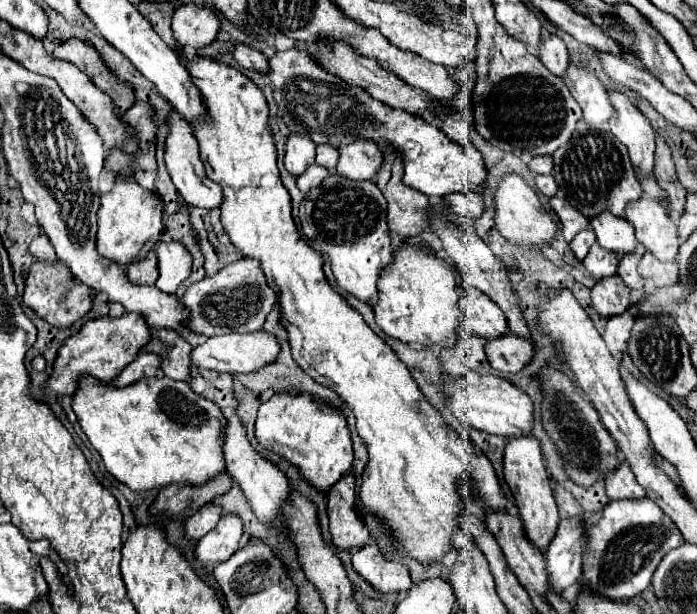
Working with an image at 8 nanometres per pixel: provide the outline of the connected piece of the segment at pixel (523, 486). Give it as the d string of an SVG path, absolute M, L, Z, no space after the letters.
M513 437L509 439L509 445L505 447L505 481L515 497L515 505L519 507L519 515L523 519L525 537L541 551L549 547L549 541L557 533L559 525L559 513L557 503L553 499L553 491L549 485L549 475L543 463L543 453L539 447L539 441L535 437Z

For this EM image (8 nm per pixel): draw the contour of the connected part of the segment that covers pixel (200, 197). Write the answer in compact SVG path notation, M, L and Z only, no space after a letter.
M177 111L171 113L171 131L169 131L167 141L165 141L165 163L167 163L167 171L173 179L179 195L183 197L183 201L187 205L201 207L201 209L219 209L221 207L223 191L221 191L221 187L217 187L213 181L207 179L207 175L203 171L203 163L199 159L197 141L193 139L191 127L187 125L185 119L179 117Z

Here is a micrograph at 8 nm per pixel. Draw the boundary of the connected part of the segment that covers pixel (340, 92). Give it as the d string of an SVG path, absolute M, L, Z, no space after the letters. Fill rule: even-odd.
M297 49L277 53L273 59L269 59L269 65L271 71L267 77L271 79L275 89L279 117L291 133L305 133L317 145L327 143L333 147L349 143L357 137L371 137L381 149L385 149L385 145L391 143L403 157L405 185L419 189L429 197L449 195L443 199L449 201L449 213L453 213L453 221L457 223L473 223L483 215L485 203L481 195L467 193L467 189L481 191L487 179L483 155L471 143L467 143L465 147L453 143L445 137L443 131L423 121L421 117L409 117L409 113L401 109L397 111L389 109L387 105L381 105L381 101L369 97L365 89L353 85L349 87L345 81L323 71L319 63L315 63L307 53L301 53ZM367 125L371 125L371 131L367 131Z

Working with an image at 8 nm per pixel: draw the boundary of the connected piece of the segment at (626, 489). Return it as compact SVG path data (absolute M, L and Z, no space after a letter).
M621 461L615 471L605 477L605 487L611 499L637 499L645 497L645 489L637 483L631 465L627 461Z

